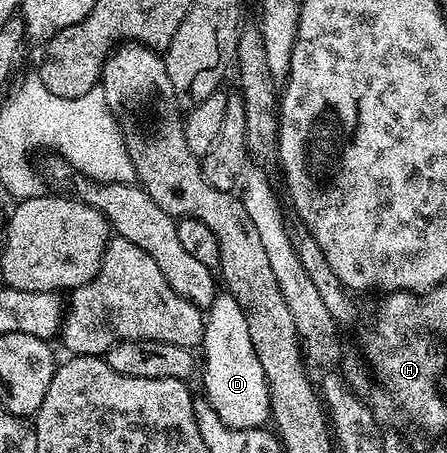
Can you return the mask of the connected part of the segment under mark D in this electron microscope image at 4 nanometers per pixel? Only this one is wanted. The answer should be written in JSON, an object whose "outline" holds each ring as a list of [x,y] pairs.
{"outline":[[[227,291],[219,292],[207,308],[203,335],[204,389],[206,401],[232,428],[265,426],[270,419],[270,387],[252,343],[251,327],[239,302]]]}

